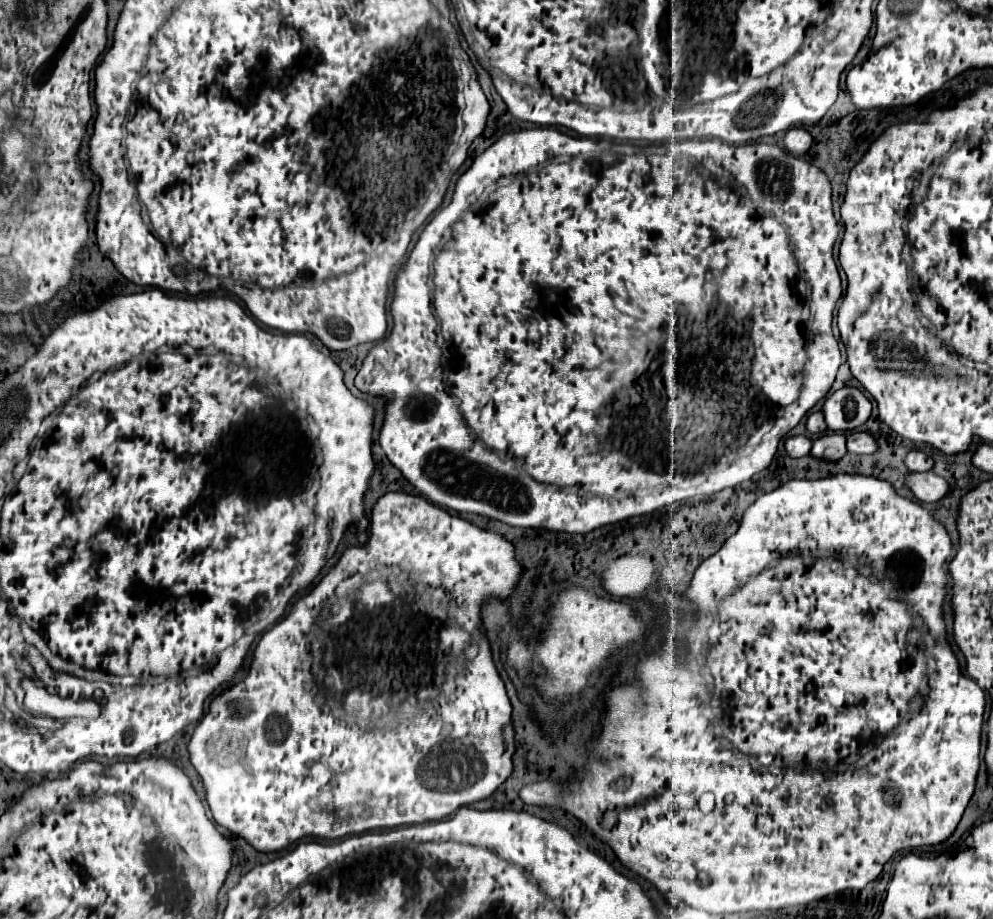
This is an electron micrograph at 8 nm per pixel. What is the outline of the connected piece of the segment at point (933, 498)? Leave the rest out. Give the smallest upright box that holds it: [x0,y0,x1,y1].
[908,472,950,502]

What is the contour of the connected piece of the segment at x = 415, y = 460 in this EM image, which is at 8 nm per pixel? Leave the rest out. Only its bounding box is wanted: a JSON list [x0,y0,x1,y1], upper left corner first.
[356,128,842,534]

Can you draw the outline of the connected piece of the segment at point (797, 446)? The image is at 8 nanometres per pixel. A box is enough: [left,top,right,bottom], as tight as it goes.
[786,436,812,458]

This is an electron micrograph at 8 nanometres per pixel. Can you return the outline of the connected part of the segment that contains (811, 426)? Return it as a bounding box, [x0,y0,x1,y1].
[806,412,828,434]

